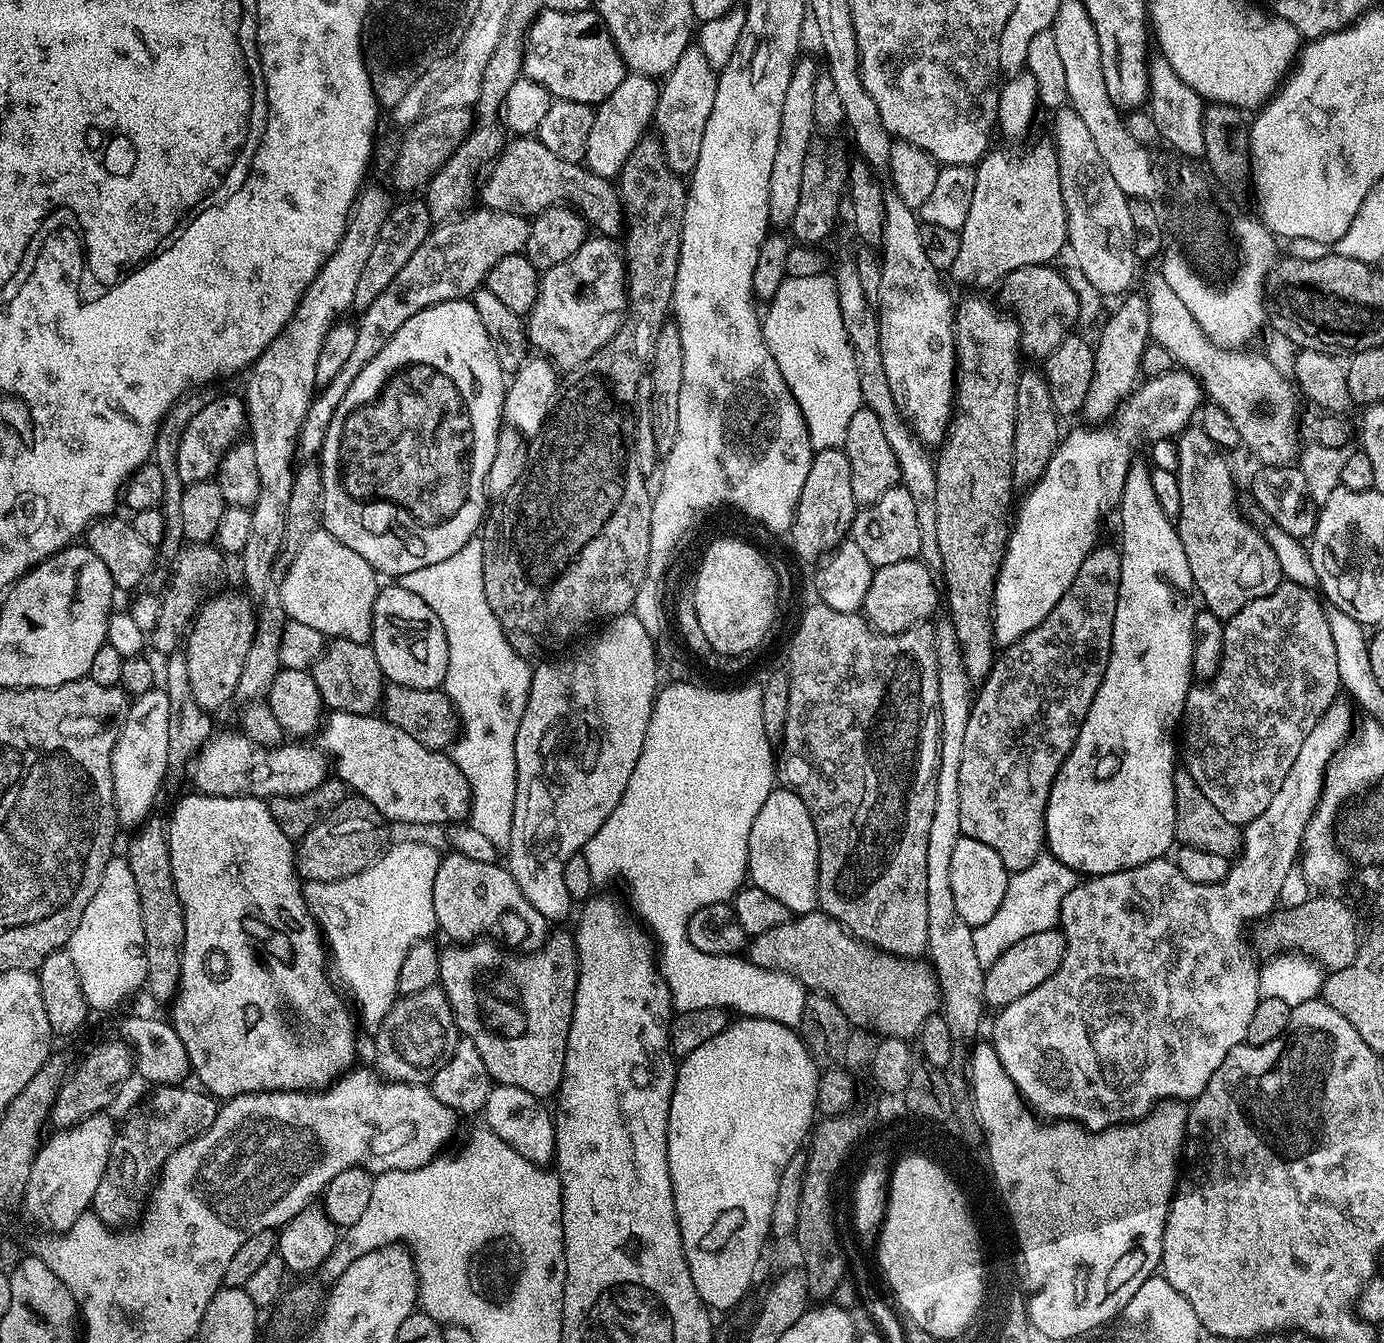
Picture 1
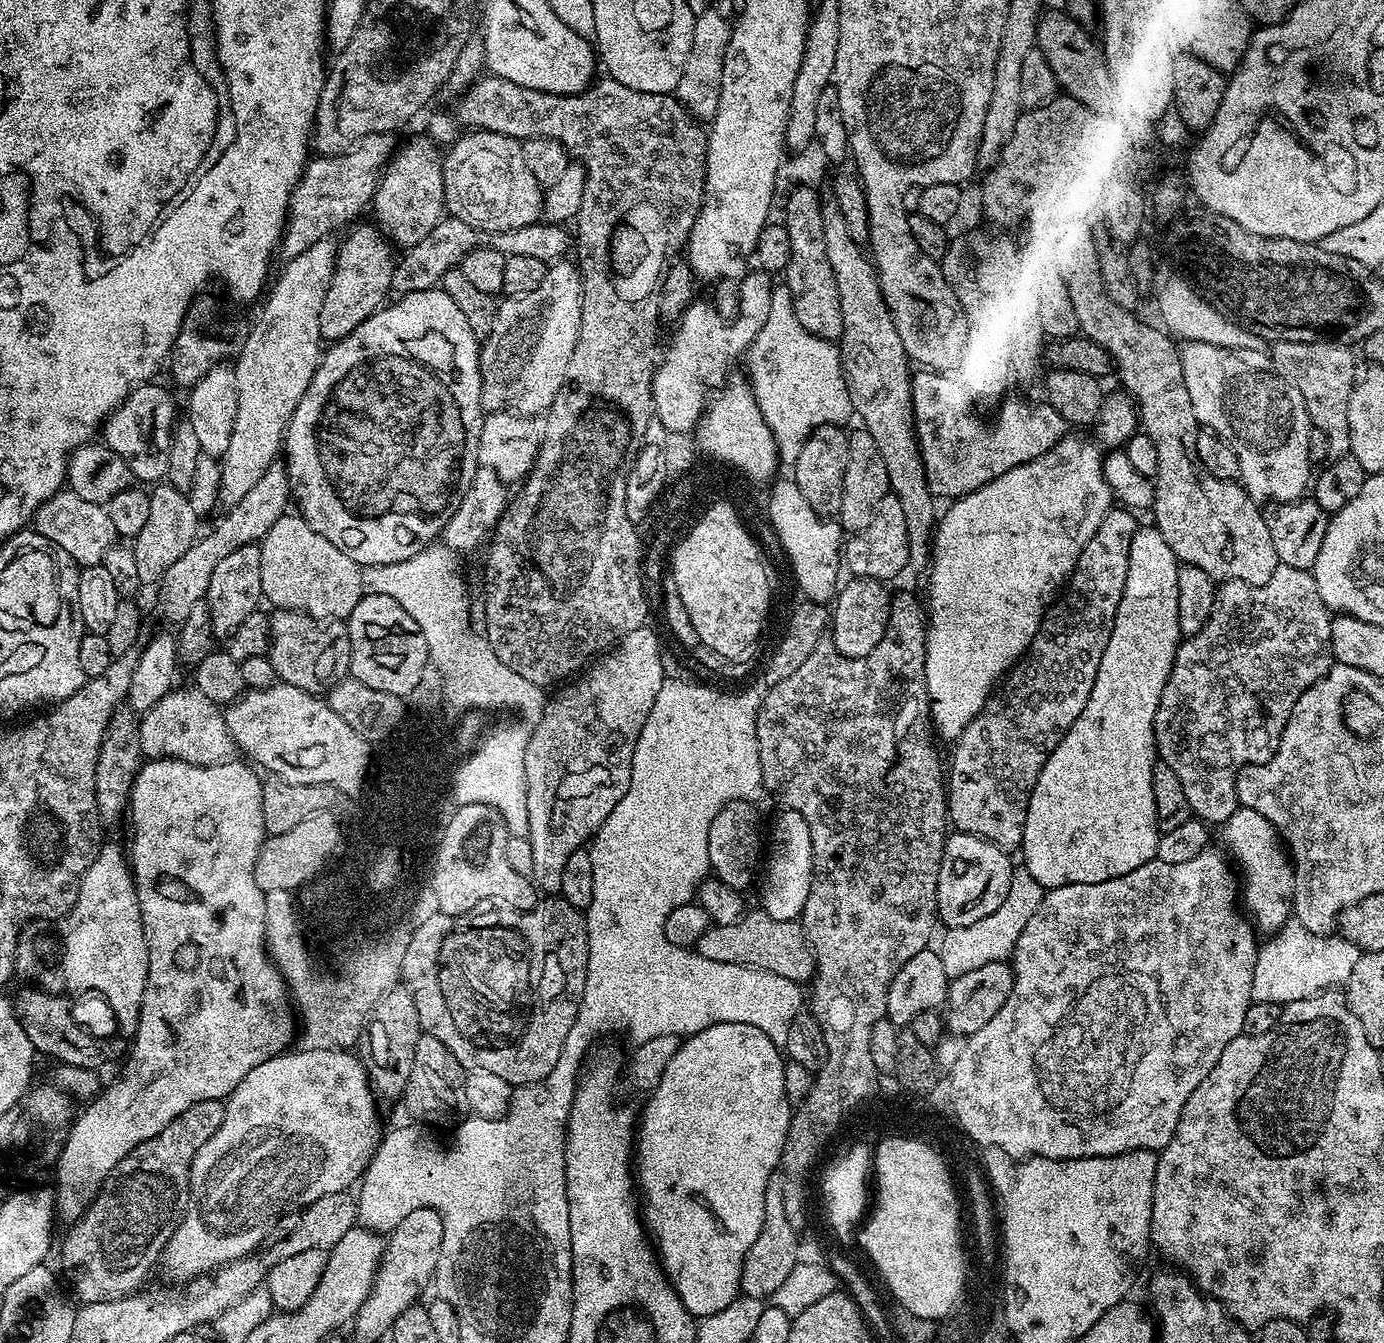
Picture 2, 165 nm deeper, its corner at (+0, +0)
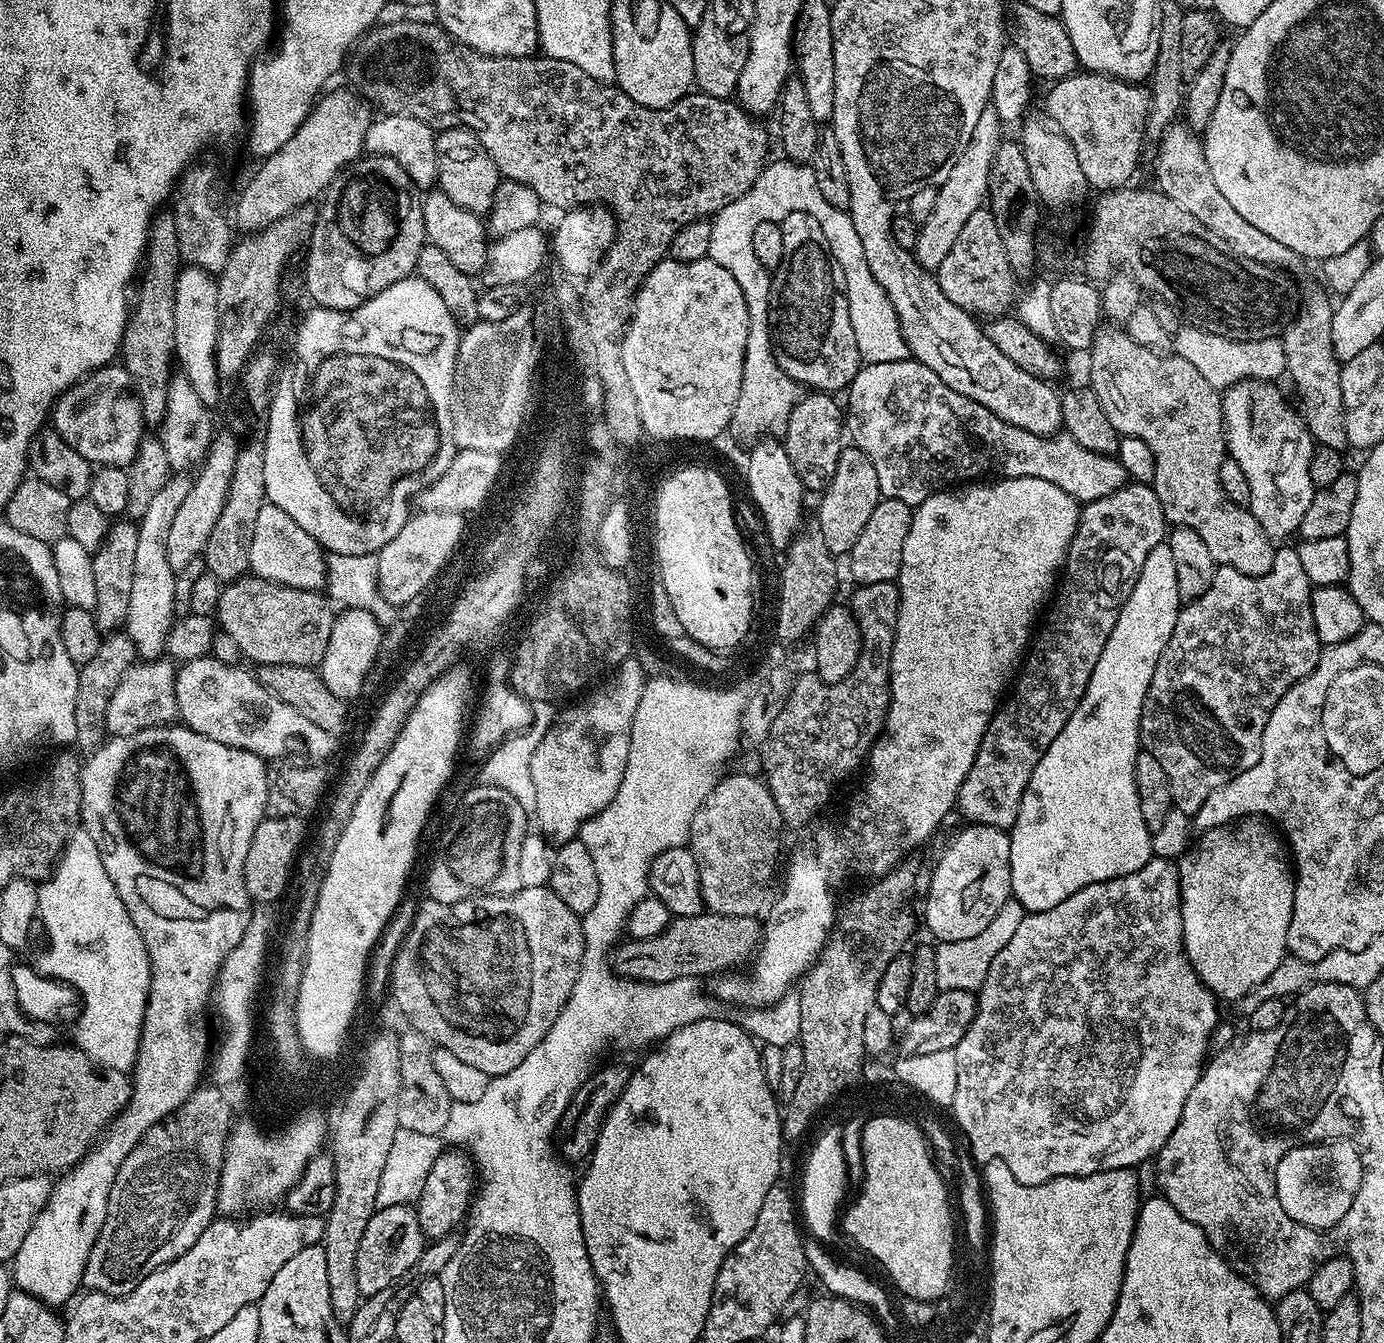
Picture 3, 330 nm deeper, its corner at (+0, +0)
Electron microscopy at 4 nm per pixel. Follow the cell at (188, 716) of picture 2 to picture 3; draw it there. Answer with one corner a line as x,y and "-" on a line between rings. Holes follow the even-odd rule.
171,659
146,660
137,662
128,669
128,673
118,682
118,690
106,706
105,729
112,736
129,736
138,730
154,726
171,724
177,719
176,711
176,669

